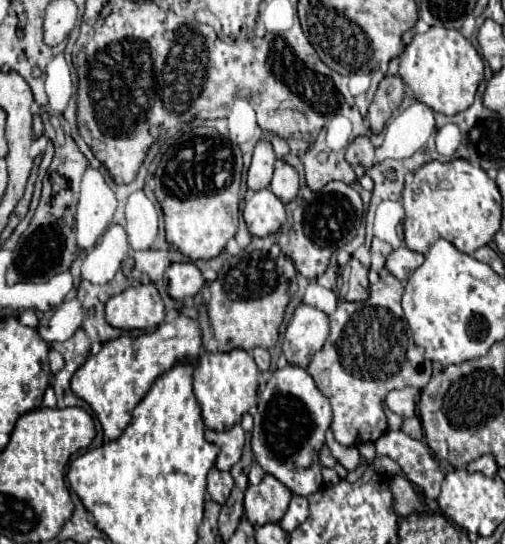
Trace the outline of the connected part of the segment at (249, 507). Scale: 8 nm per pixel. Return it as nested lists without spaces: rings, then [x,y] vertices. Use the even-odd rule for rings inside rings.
[[[266,475],[258,485],[250,485],[244,497],[246,519],[254,527],[262,527],[264,523],[278,523],[292,499],[288,487],[284,487],[276,477]]]

